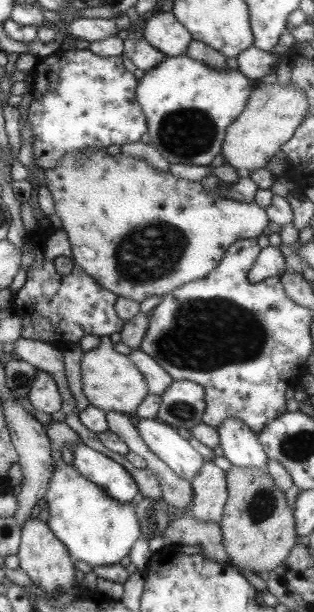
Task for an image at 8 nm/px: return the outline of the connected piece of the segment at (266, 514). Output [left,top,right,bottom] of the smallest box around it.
[218,467,296,573]

